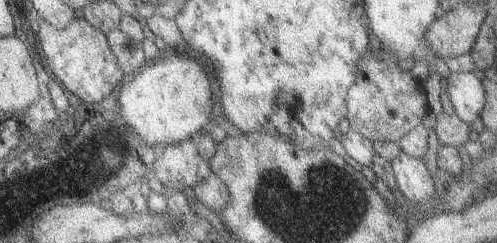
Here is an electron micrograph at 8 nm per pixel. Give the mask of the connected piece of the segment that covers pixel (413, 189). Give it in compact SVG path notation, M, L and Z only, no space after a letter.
M403 153L389 160L396 187L408 201L427 203L433 197L434 176L431 176L422 159L411 158Z

